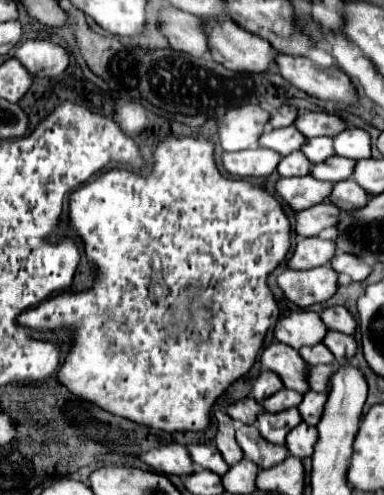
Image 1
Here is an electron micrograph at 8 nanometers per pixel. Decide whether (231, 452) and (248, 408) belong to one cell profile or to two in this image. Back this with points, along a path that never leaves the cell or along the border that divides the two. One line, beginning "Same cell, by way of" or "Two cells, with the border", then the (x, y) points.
Two cells, with the border (225, 409), (225, 411), (236, 421), (237, 425)

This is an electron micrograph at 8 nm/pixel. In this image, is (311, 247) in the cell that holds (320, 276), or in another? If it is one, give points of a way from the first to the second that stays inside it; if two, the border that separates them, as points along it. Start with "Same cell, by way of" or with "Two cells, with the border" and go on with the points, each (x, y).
Two cells, with the border (288, 268), (296, 270), (309, 270), (314, 269), (315, 267), (322, 267), (330, 264)

